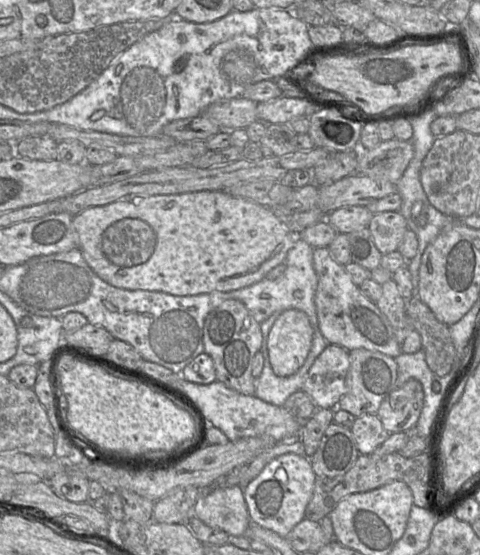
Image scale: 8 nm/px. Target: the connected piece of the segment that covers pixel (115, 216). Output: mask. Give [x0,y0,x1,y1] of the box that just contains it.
[72,191,296,296]

